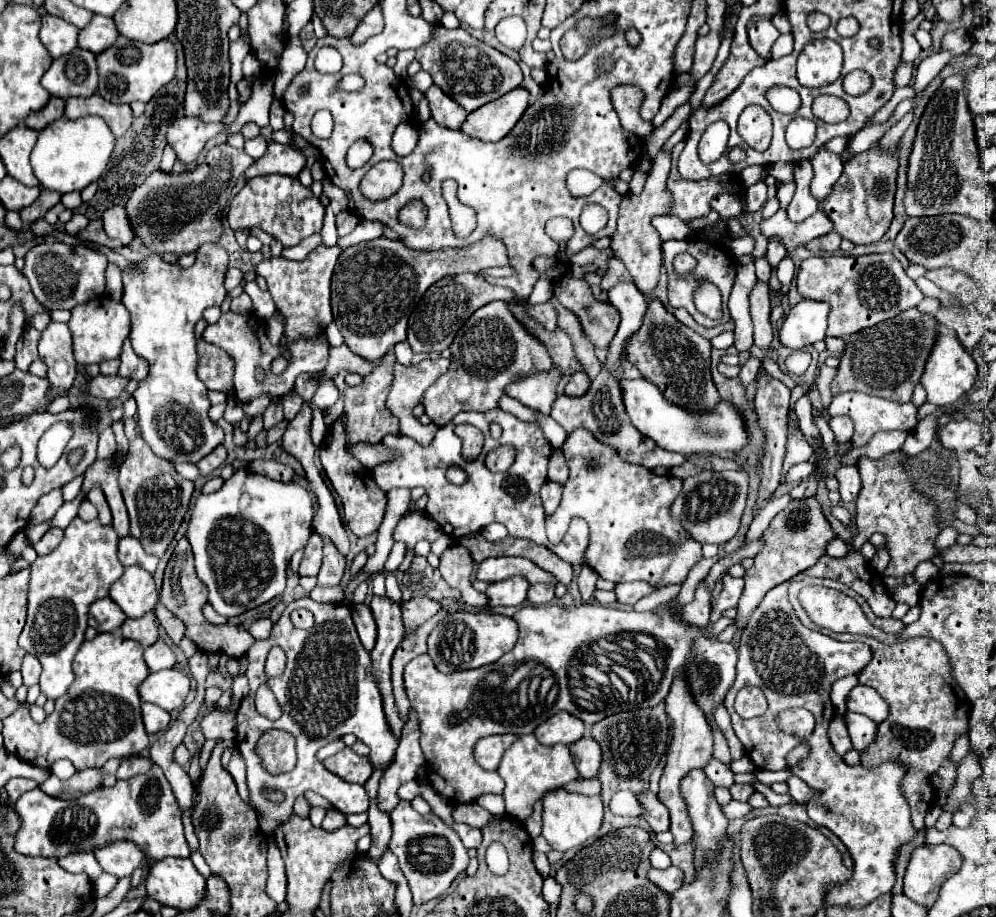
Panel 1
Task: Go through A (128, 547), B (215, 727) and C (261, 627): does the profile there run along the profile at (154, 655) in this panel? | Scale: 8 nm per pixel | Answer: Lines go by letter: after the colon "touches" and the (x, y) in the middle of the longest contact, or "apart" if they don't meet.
A: apart
B: apart
C: apart

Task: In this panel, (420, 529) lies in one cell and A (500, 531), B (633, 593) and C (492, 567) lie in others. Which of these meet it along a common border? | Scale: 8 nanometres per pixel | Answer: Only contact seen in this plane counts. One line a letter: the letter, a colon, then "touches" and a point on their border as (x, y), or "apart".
A: apart
B: apart
C: apart

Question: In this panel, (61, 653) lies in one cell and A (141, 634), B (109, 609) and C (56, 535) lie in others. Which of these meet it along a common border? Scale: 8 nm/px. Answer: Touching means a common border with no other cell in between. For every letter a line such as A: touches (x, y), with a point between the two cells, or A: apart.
A: apart
B: touches (90, 605)
C: touches (56, 547)

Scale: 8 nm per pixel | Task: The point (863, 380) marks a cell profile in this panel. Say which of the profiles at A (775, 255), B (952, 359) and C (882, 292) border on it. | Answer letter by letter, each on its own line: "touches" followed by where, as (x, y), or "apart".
A: apart
B: touches (928, 359)
C: touches (881, 321)

